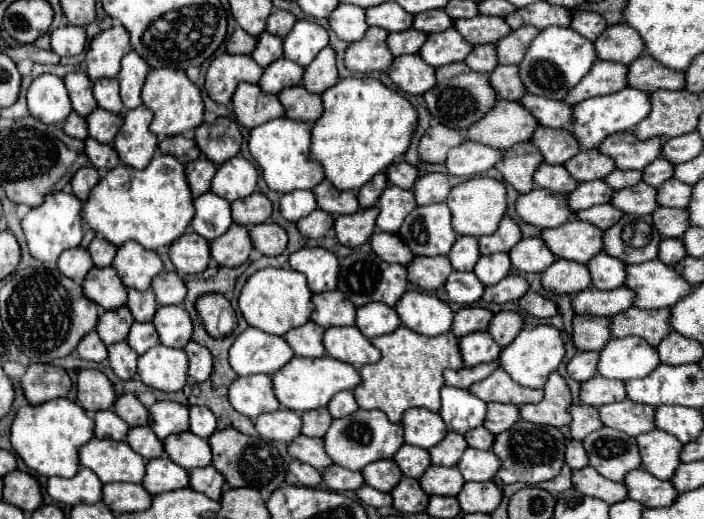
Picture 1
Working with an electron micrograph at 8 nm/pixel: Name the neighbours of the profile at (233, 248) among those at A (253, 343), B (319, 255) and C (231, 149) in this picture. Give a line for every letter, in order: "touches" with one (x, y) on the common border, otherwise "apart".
A: apart
B: apart
C: apart

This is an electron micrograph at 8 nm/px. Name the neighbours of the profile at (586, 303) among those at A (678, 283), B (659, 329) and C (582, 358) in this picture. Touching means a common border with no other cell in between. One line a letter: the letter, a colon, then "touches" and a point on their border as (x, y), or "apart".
A: touches (633, 291)
B: touches (622, 311)
C: apart

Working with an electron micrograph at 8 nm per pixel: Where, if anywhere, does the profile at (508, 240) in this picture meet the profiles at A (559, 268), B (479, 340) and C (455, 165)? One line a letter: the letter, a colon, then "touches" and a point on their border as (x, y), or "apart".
A: apart
B: apart
C: apart

